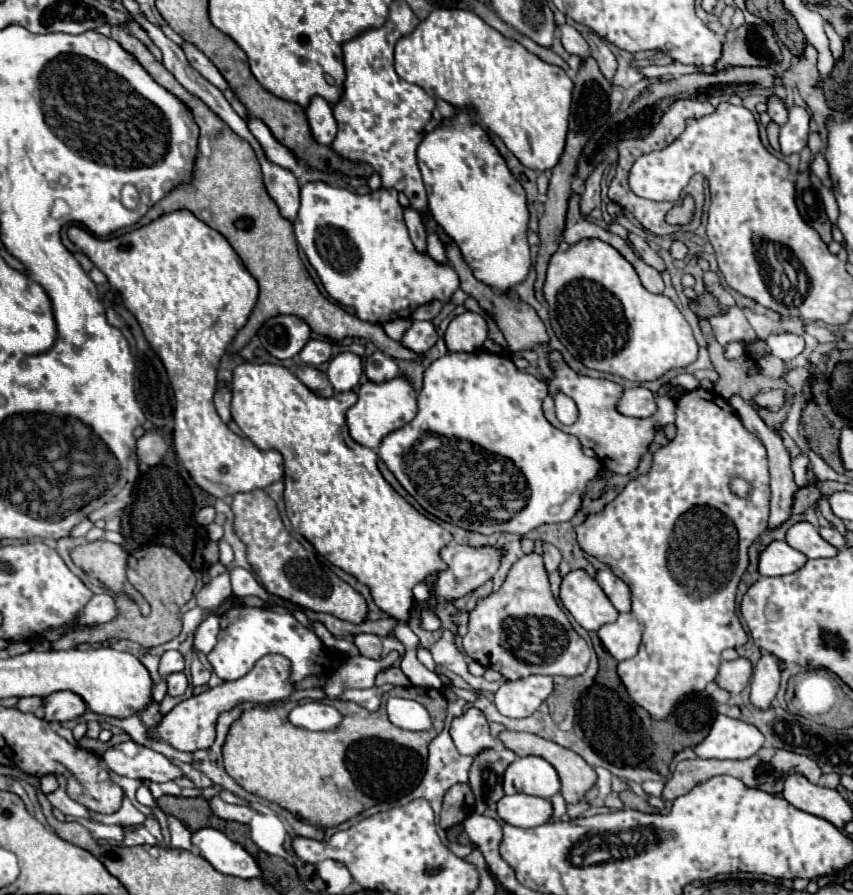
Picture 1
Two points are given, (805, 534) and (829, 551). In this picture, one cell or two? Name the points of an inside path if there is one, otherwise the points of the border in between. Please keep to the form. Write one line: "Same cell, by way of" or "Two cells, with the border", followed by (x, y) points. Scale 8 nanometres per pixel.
Same cell, by way of (823, 546)

